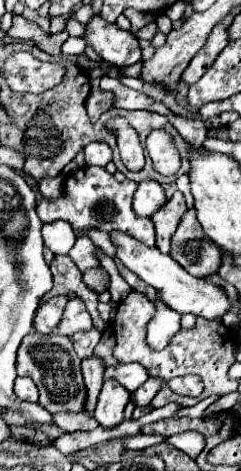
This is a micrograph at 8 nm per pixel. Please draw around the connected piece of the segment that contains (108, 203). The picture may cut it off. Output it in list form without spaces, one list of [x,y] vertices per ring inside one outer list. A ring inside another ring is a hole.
[[[83,166],[73,174],[69,174],[59,198],[49,200],[41,196],[37,204],[37,214],[43,222],[55,222],[55,220],[69,222],[73,226],[75,236],[87,234],[91,228],[97,228],[107,234],[111,234],[111,230],[119,230],[119,232],[131,234],[135,240],[143,242],[145,246],[155,246],[155,230],[151,224],[151,218],[139,218],[131,208],[135,190],[137,190],[137,184],[131,180],[117,182],[105,168]]]

